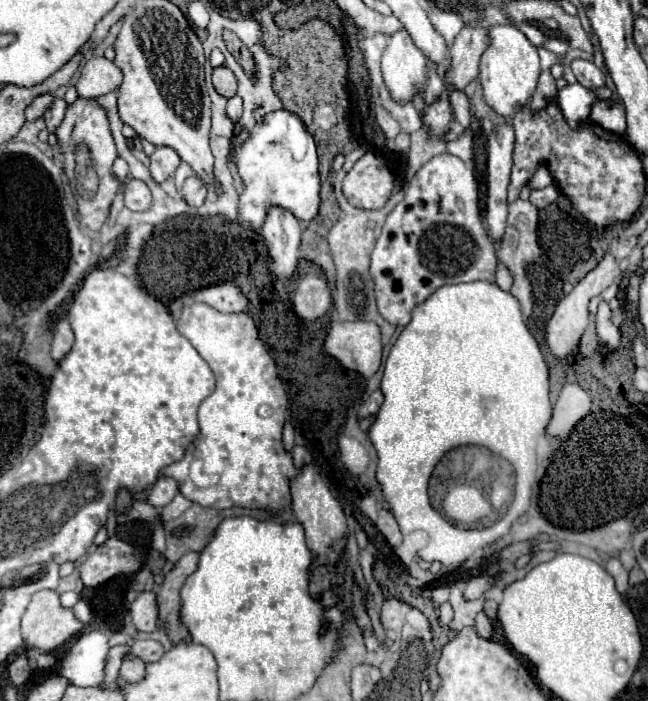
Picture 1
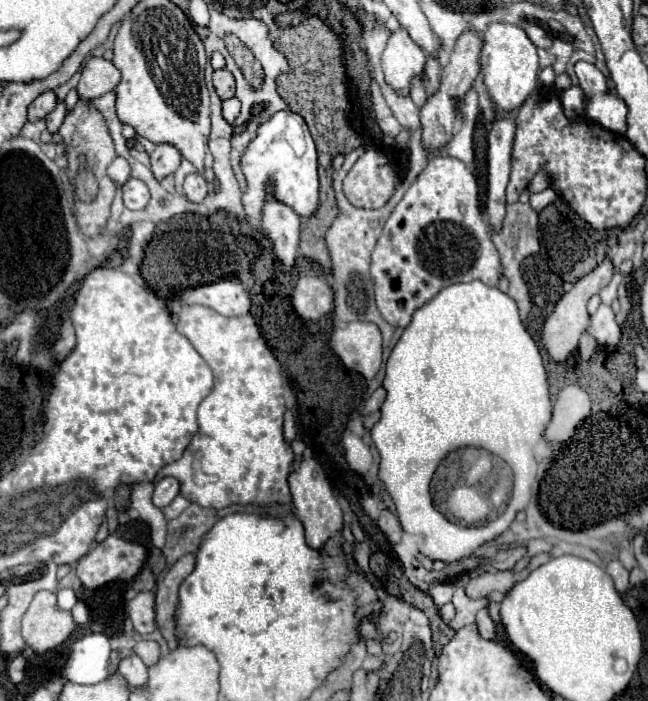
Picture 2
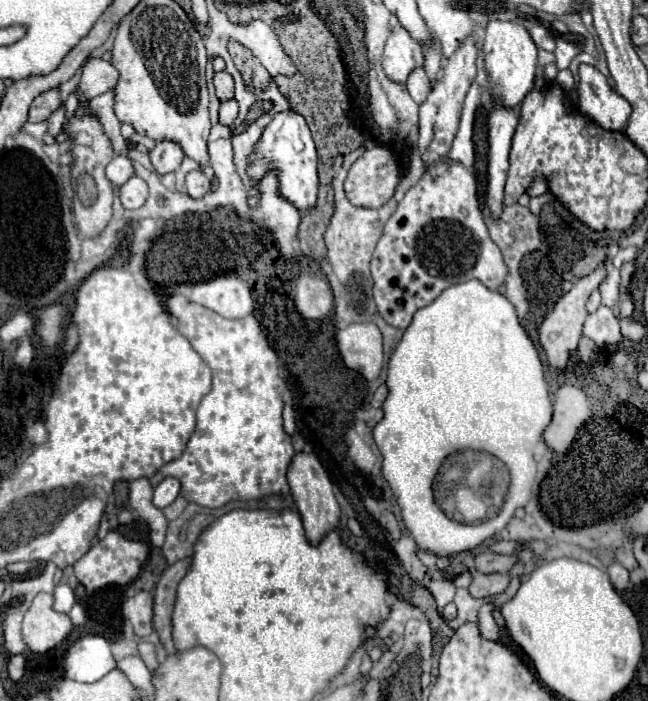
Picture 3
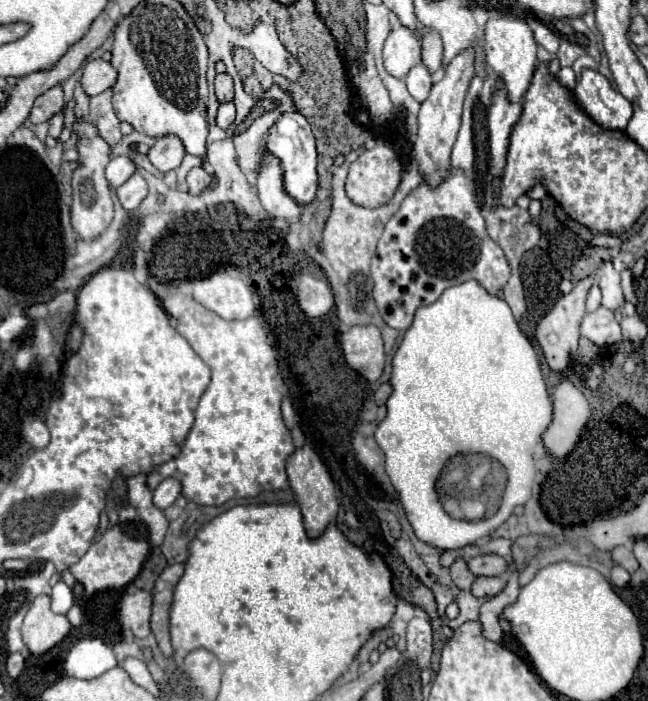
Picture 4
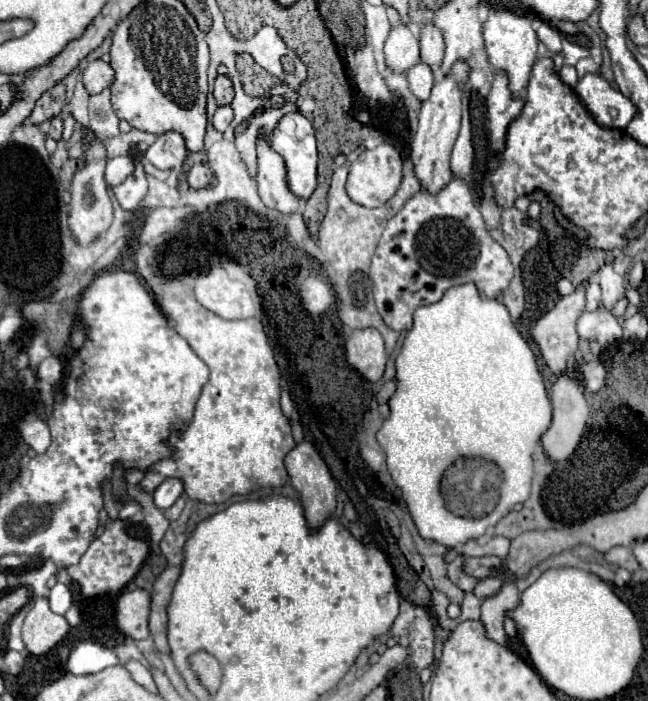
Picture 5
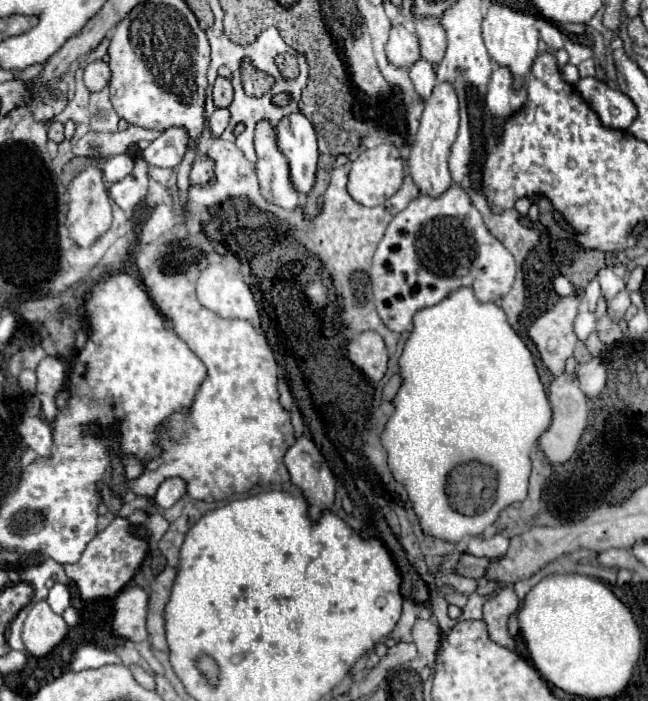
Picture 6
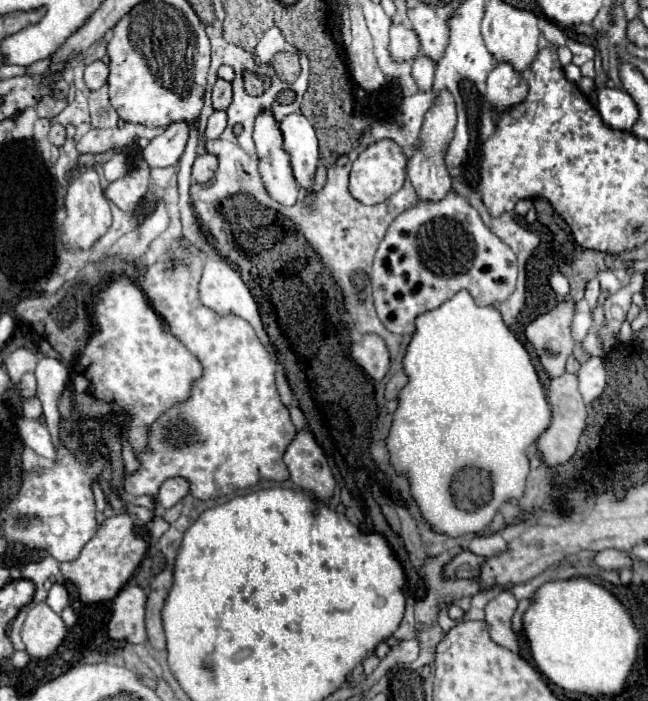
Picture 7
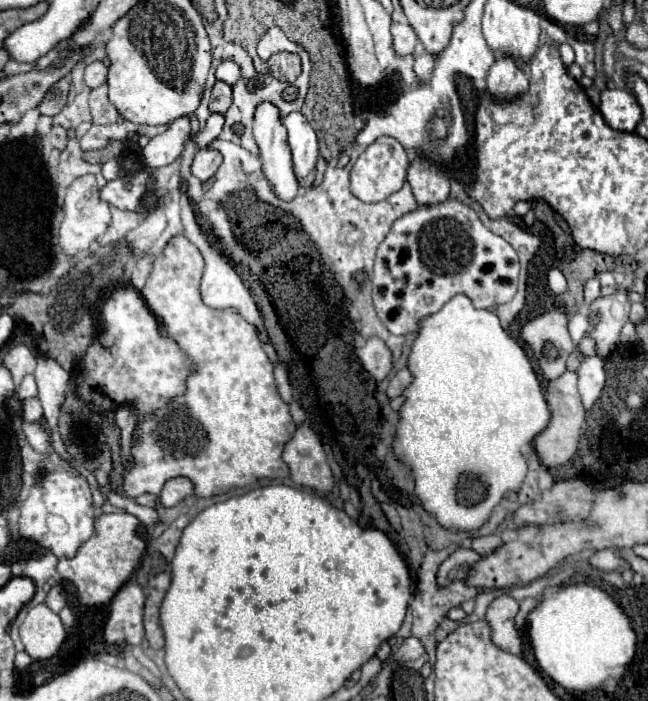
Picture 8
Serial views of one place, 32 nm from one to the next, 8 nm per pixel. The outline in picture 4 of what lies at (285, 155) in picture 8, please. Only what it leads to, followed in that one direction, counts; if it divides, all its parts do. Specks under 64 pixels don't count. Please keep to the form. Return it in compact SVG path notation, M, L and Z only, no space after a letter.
M264 148L260 150L260 170L258 170L258 196L264 210L278 222L292 222L304 210L288 192L284 192L284 172L280 172L280 160L272 160L272 156L264 156Z

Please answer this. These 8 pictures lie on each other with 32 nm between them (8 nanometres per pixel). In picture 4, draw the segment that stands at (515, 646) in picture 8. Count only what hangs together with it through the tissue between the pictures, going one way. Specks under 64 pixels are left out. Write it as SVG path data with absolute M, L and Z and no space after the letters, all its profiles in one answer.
M508 572L508 584L506 584L506 588L500 594L496 594L494 598L490 598L490 600L486 600L482 604L482 608L480 608L480 622L482 622L484 636L488 640L502 642L504 632L502 632L502 626L500 626L500 616L502 616L502 612L504 612L504 608L508 604L516 602L518 592L520 592L518 572Z

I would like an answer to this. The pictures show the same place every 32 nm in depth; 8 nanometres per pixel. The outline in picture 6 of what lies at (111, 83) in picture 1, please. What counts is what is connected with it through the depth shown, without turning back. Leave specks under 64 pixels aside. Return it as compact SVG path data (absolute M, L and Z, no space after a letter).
M102 60L86 64L86 68L84 68L84 82L86 82L86 88L90 92L102 90L110 82L110 68L108 68L108 64L102 62Z

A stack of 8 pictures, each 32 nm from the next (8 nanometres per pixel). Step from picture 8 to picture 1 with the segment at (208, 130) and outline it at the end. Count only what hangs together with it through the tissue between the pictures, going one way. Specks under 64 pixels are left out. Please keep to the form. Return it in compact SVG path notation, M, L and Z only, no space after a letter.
M238 96L230 98L228 104L226 104L226 112L228 112L228 118L236 122L240 118L240 114L242 114L242 100Z

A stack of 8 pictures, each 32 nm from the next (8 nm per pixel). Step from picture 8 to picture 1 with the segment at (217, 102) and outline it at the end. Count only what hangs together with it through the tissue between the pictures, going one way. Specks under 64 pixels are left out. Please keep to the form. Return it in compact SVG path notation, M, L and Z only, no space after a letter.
M226 66L214 68L212 84L214 84L216 92L220 92L220 96L224 96L224 98L232 98L236 94L236 76Z

